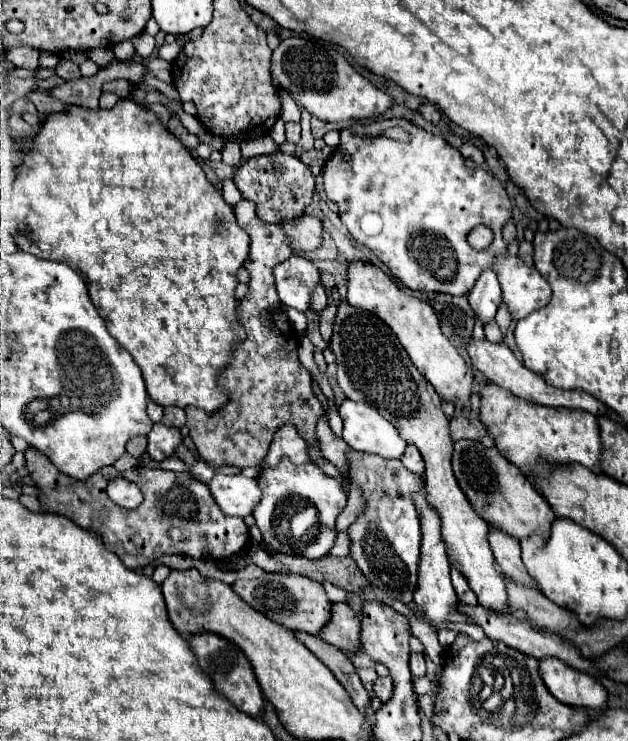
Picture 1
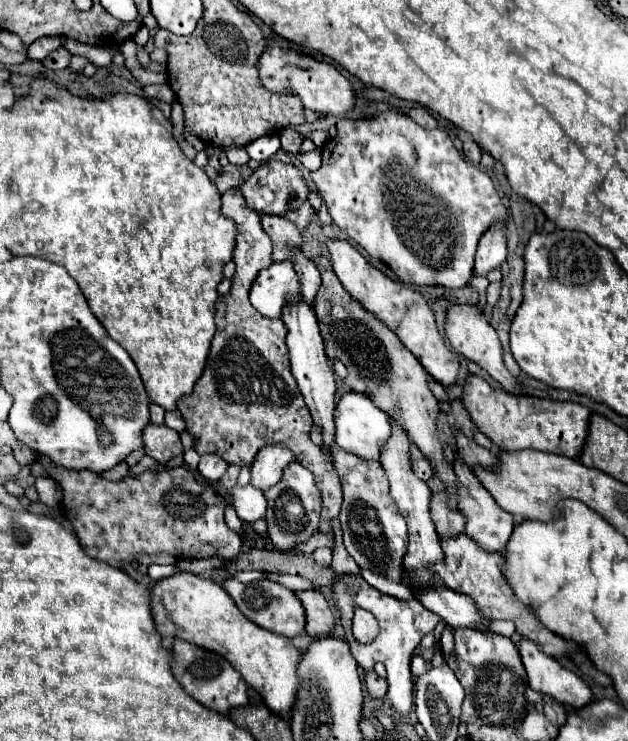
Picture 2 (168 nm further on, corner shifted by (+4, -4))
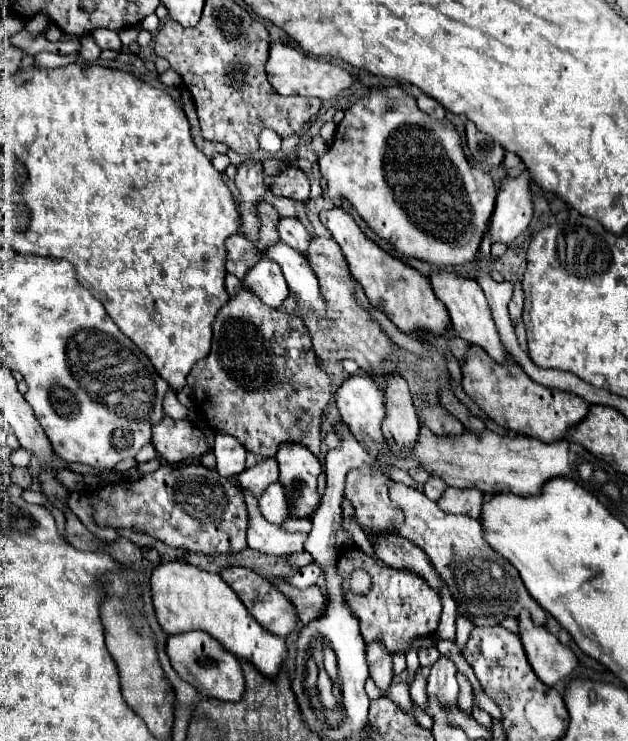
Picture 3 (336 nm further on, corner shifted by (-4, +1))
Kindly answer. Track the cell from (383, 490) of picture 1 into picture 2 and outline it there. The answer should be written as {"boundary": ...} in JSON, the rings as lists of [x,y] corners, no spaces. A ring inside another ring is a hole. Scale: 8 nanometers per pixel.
{"boundary":[[[336,444],[332,446],[332,456],[344,494],[340,524],[346,550],[358,562],[360,568],[372,568],[374,572],[390,580],[402,582],[402,558],[408,548],[408,528],[388,494],[388,478],[380,462],[352,456]]]}

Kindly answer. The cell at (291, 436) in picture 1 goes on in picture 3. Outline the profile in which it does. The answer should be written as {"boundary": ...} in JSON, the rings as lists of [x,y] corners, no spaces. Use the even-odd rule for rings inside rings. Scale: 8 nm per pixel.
{"boundary":[[[264,459],[258,465],[242,471],[236,477],[238,485],[244,489],[250,489],[256,497],[260,497],[260,493],[270,485],[278,481],[278,463],[276,459]]]}

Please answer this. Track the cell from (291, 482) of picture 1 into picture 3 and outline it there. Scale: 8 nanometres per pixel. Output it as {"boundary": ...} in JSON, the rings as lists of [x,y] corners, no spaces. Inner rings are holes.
{"boundary":[[[282,445],[276,461],[280,465],[280,483],[288,497],[292,519],[310,519],[320,505],[316,477],[322,471],[320,461],[302,445]]]}

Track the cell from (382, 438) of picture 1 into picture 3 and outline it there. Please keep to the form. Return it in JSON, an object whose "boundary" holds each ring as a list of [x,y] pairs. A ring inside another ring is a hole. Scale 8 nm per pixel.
{"boundary":[[[352,375],[348,381],[342,383],[342,387],[336,391],[336,405],[340,409],[342,421],[350,427],[350,431],[354,433],[354,437],[360,441],[360,445],[364,447],[364,451],[370,457],[380,457],[378,449],[370,449],[368,441],[376,445],[384,443],[384,435],[382,435],[382,421],[386,417],[386,407],[384,407],[384,395],[380,393],[380,389],[376,389],[376,385],[372,385],[372,379],[368,375]]]}

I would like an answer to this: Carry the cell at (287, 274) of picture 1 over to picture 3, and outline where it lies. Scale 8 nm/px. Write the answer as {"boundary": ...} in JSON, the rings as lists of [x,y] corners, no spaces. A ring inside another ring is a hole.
{"boundary":[[[262,257],[246,273],[242,283],[246,287],[250,287],[250,291],[254,291],[262,299],[262,303],[266,303],[270,307],[280,307],[284,303],[284,299],[290,295],[280,265],[276,261],[272,261],[270,257]]]}

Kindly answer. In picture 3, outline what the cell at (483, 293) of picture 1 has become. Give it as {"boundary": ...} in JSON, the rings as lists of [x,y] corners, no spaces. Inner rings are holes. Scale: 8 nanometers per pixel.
{"boundary":[[[522,173],[520,177],[514,177],[514,179],[506,177],[498,191],[496,211],[490,221],[490,243],[510,245],[528,227],[530,219],[532,219],[532,197],[528,189],[528,173]]]}

